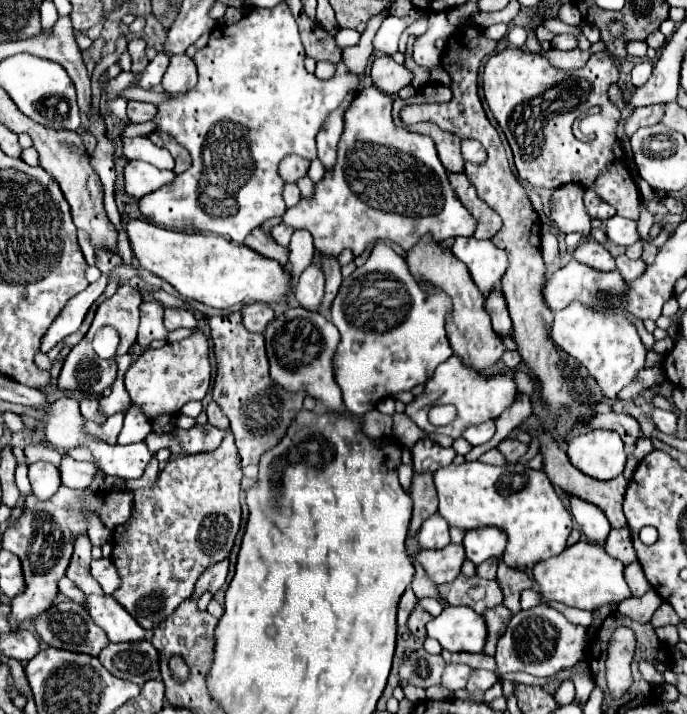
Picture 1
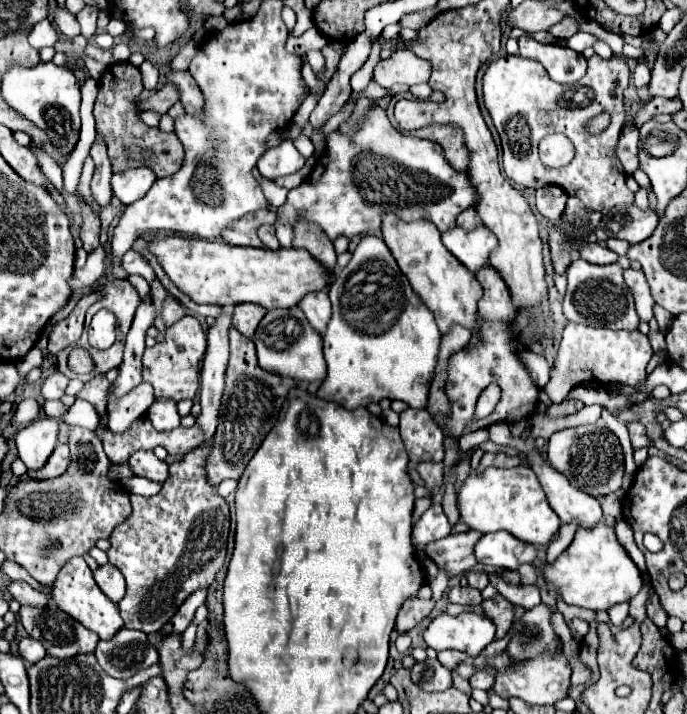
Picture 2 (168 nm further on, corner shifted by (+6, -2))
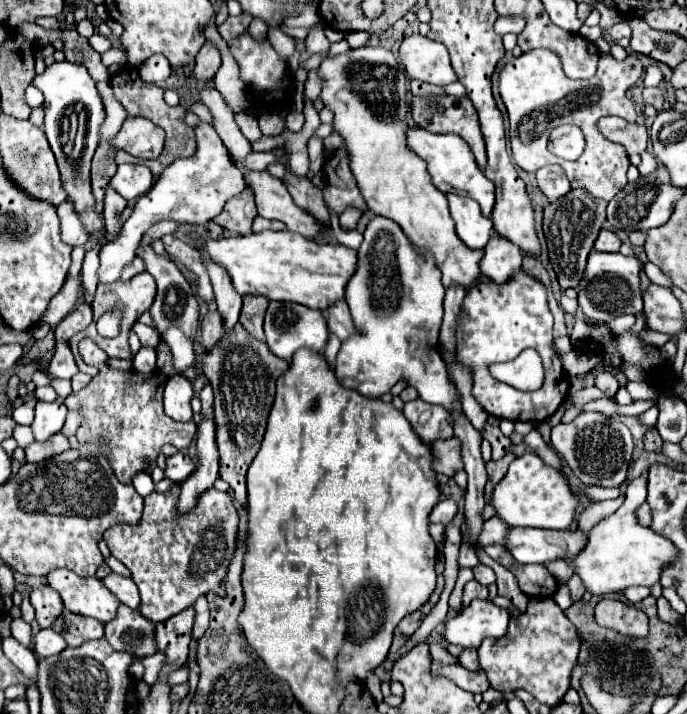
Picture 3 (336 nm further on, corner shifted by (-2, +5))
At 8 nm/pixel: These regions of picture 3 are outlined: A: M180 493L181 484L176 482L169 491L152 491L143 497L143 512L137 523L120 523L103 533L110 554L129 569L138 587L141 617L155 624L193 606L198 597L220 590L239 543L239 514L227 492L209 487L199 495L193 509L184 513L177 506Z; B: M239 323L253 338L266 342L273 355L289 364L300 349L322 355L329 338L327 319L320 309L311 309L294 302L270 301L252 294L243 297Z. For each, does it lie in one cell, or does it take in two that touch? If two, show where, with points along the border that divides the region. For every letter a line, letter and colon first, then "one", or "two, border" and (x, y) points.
A: one
B: two, border (270, 301), (262, 322), (265, 341)

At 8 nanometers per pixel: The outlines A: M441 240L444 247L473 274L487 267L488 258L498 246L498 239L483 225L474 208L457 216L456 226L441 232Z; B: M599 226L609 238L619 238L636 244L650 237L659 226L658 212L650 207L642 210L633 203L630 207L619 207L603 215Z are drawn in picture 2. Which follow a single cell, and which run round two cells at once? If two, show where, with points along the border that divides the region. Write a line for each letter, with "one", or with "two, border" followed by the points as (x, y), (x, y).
A: two, border (456, 223), (465, 228), (482, 225)
B: one

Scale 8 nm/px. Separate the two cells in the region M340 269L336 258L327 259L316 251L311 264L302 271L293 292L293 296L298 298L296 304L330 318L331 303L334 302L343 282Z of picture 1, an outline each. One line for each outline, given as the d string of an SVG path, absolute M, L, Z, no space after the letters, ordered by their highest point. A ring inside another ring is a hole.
M316 251L313 261L317 261L321 264L323 274L325 277L325 293L321 300L320 308L317 309L319 314L331 317L331 303L334 302L336 295L340 289L340 285L343 282L343 276L340 273L341 266L337 262L336 258L327 259L322 254Z
M312 261L299 278L298 285L293 292L298 301L296 304L308 310L317 311L320 308L323 294L325 293L325 277L321 264Z

